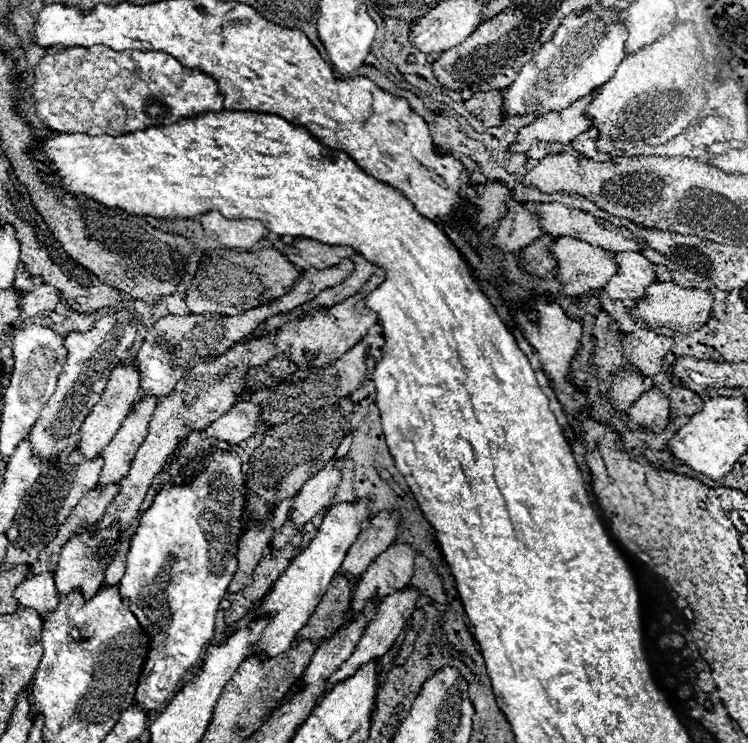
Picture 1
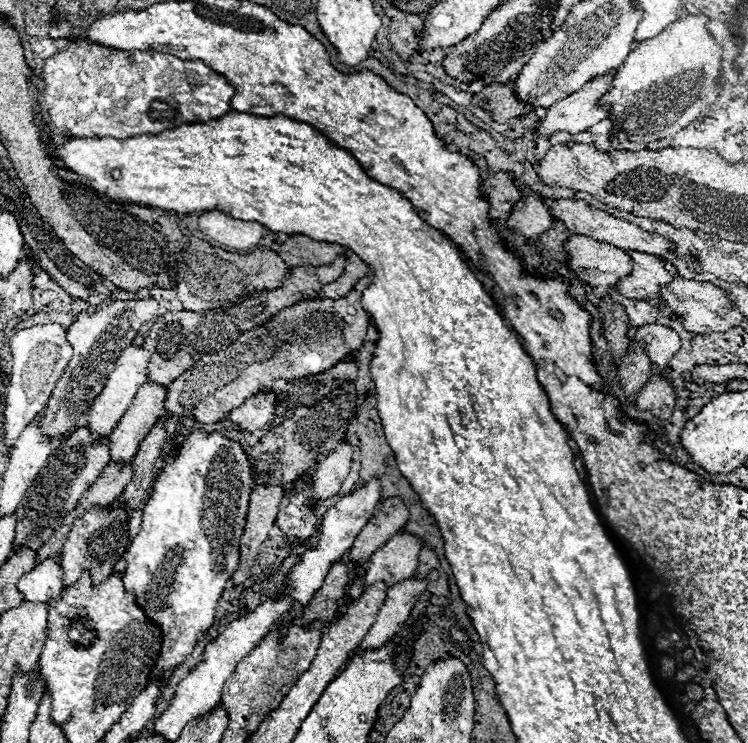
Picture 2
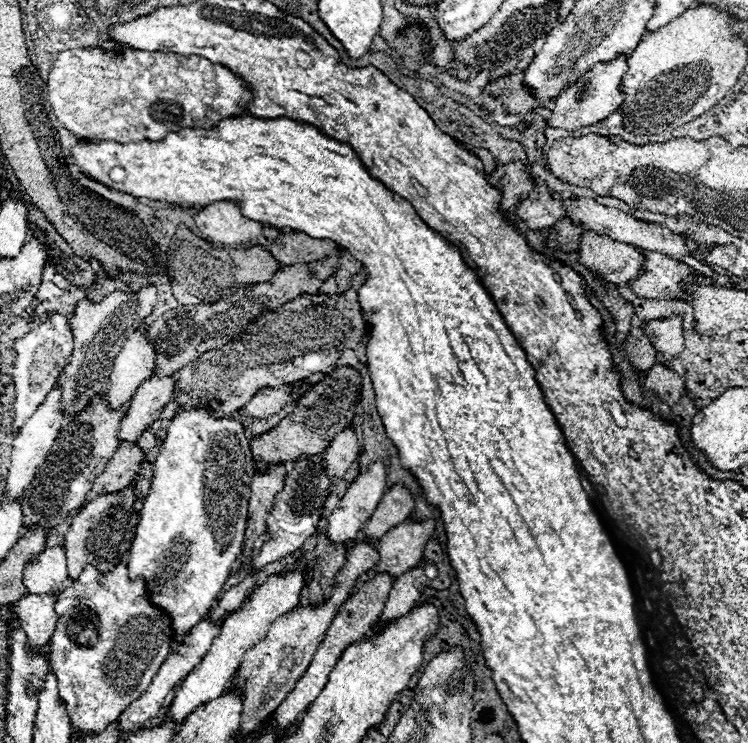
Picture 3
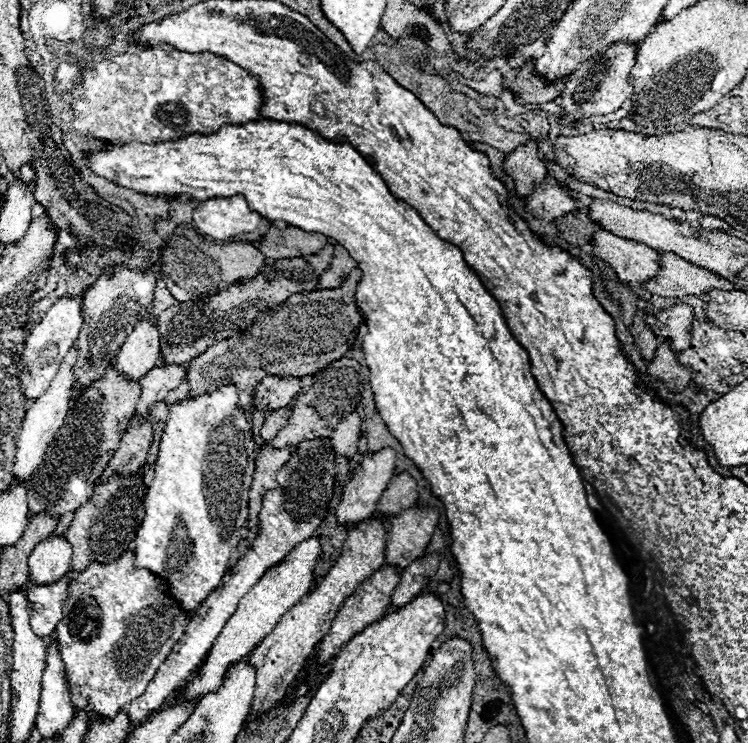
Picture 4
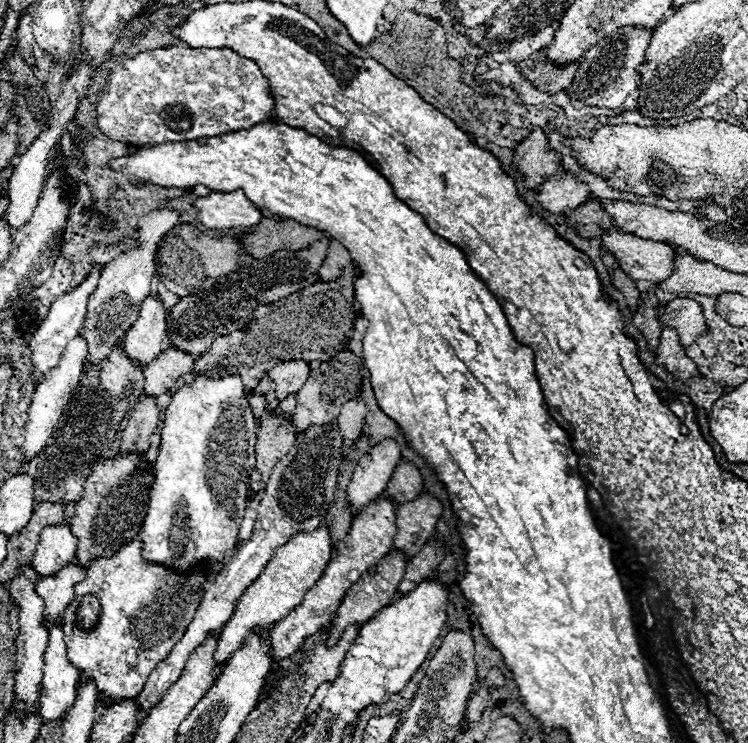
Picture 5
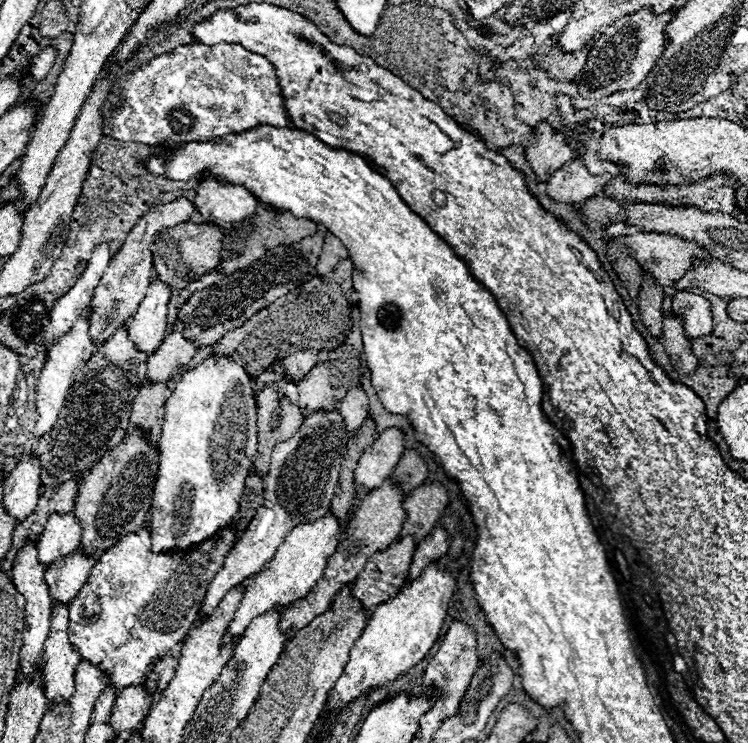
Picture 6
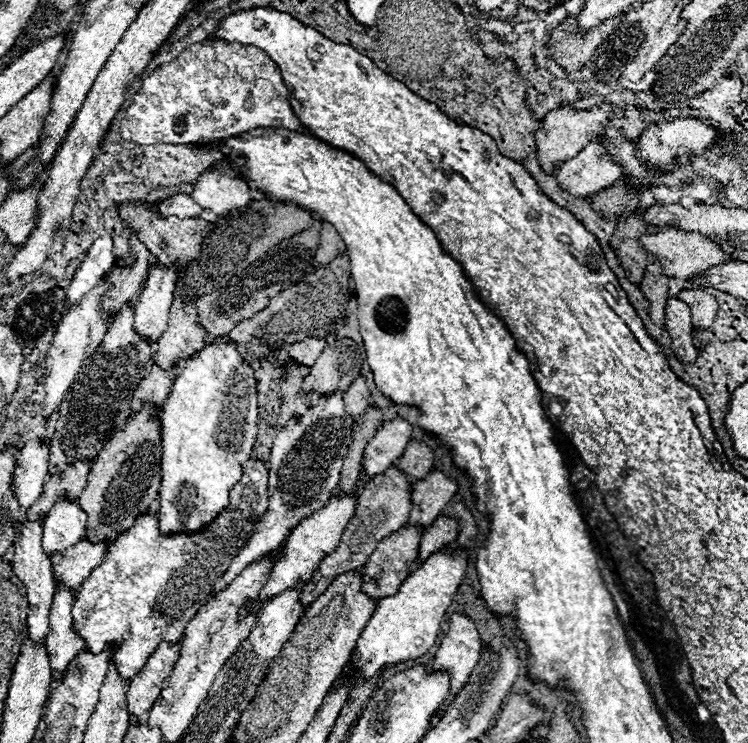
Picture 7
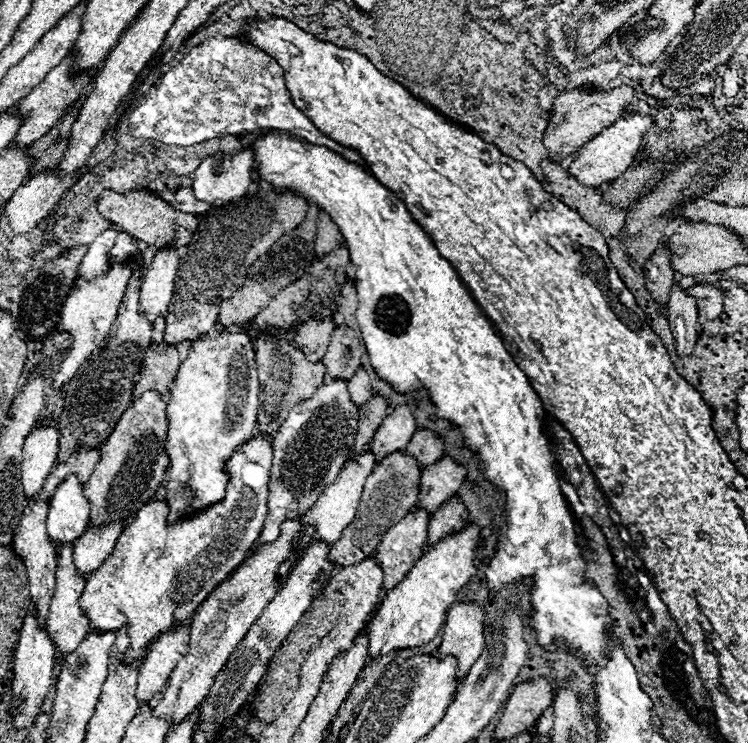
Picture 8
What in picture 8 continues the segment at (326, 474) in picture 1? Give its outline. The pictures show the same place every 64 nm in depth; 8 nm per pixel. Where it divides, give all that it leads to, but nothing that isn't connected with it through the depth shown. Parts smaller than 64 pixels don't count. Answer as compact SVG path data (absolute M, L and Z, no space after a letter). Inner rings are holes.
M362 366L354 372L352 380L348 380L348 390L352 392L352 400L356 400L356 406L362 406L372 396L370 378Z

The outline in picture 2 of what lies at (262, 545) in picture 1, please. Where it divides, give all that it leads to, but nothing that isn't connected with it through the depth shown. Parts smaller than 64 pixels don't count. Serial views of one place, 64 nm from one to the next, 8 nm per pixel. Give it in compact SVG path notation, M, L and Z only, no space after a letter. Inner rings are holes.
M270 484L254 486L250 494L246 528L240 540L240 564L232 576L234 584L244 584L250 578L250 570L260 552L260 544L268 538L268 532L278 514L278 504L282 500L282 494L284 494L282 486L270 486Z

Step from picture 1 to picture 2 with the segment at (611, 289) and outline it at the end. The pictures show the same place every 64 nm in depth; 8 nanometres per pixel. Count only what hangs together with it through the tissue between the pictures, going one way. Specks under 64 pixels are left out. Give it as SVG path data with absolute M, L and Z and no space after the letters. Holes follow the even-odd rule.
M630 252L634 260L634 270L624 280L616 284L616 288L634 300L658 300L660 288L674 280L674 274L664 268L664 260L654 254Z

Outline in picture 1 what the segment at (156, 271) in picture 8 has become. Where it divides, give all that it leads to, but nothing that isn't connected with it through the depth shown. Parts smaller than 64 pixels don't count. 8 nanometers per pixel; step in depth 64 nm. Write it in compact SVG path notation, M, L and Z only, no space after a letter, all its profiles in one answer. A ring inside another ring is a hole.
M136 360L132 364L120 362L116 366L116 370L110 374L102 398L98 400L98 404L94 404L92 412L88 414L88 418L84 420L84 424L80 428L78 444L82 446L84 456L94 456L94 454L102 452L106 448L106 444L112 440L112 436L116 434L116 428L120 428L124 416L128 416L128 412L132 410L132 406L136 402L136 396L140 392L140 378L142 378L142 374L140 374L138 366L136 366Z

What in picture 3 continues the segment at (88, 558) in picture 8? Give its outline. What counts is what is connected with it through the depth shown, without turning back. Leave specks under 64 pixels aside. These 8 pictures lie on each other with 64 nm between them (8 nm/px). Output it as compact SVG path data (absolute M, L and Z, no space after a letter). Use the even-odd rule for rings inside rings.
M26 594L18 600L16 612L34 648L44 646L56 628L56 594Z

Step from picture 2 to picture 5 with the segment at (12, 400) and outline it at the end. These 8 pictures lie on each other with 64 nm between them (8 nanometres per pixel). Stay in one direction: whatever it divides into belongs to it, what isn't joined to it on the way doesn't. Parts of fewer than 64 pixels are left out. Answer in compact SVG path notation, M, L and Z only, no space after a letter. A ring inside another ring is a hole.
M94 264L88 278L78 286L74 288L72 292L60 296L52 308L50 308L50 314L46 316L46 320L40 324L40 328L32 334L32 340L30 340L30 350L32 350L32 362L36 366L36 372L34 372L34 380L40 382L44 378L44 374L48 372L48 368L54 368L58 364L58 356L60 352L64 350L64 344L68 344L68 340L72 340L72 336L76 336L76 332L80 332L82 324L84 324L84 318L86 318L86 306L88 306L88 296L94 292L96 284L98 284L98 278L102 274L102 266L100 264Z

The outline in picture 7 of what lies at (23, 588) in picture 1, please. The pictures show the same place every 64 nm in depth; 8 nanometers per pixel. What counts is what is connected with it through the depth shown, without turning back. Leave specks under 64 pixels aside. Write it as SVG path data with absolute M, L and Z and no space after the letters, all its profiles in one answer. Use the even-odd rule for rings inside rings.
M60 498L56 508L48 512L44 520L44 536L42 544L46 552L64 552L72 544L80 542L86 534L86 512L80 508L76 500Z

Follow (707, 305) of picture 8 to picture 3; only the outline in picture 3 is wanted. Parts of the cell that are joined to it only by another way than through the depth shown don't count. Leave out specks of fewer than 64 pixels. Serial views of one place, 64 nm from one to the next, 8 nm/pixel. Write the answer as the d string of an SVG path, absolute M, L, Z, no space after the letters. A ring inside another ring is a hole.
M674 314L670 318L658 318L646 322L644 334L650 336L658 356L668 356L672 360L684 350L684 328L682 328L682 314Z

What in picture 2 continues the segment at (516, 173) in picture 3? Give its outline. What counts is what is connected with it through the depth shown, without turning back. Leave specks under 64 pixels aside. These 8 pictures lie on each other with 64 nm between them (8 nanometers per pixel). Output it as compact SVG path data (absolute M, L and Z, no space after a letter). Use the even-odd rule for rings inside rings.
M500 170L482 182L482 192L490 200L490 218L506 218L512 206L522 198L522 188L514 184L512 172Z

